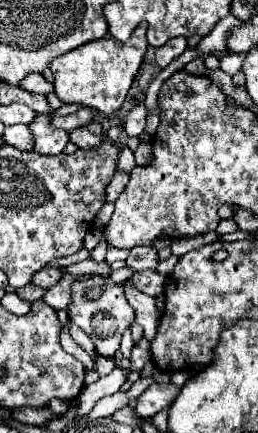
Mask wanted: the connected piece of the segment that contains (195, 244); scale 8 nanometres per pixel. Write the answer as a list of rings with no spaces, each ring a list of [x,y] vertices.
[[[208,232],[208,234],[202,234],[202,236],[194,236],[194,238],[178,238],[178,240],[172,240],[172,254],[184,256],[192,250],[202,248],[204,244],[212,244],[212,242],[218,242],[218,240],[220,240],[220,234],[216,234],[216,232]]]

